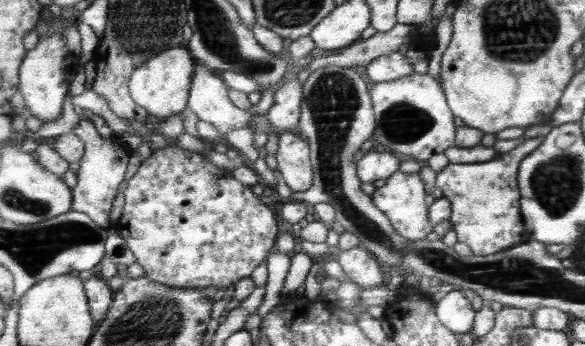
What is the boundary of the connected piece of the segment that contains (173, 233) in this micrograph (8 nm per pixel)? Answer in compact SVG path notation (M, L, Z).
M174 142L165 148L156 148L140 164L123 194L123 215L111 223L111 227L125 240L136 262L145 269L146 277L162 285L202 289L215 286L222 292L231 283L247 278L271 253L277 238L275 214L253 196L249 186L243 186L225 170L219 170L205 154L190 152Z

